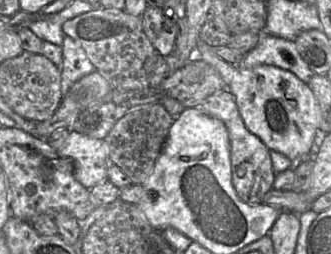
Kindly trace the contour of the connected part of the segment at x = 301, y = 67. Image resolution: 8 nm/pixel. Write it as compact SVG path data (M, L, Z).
M259 31L257 45L245 53L240 66L253 68L259 65L273 65L288 70L300 80L309 83L314 75L307 63L300 56L294 41Z

